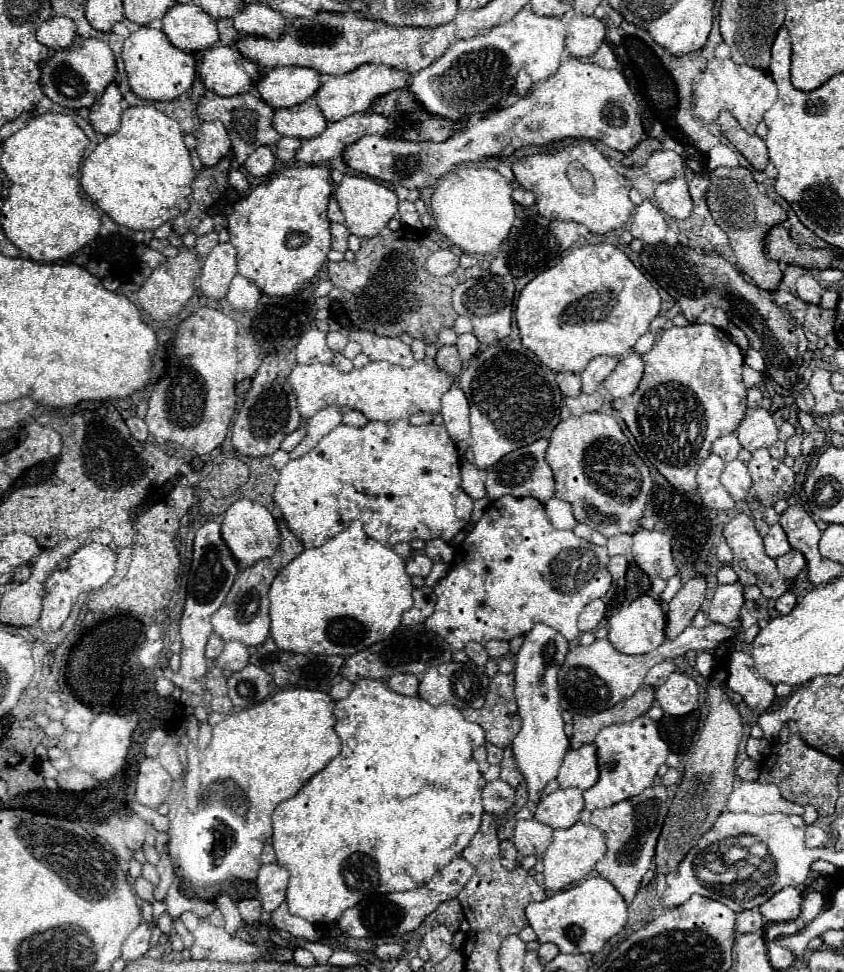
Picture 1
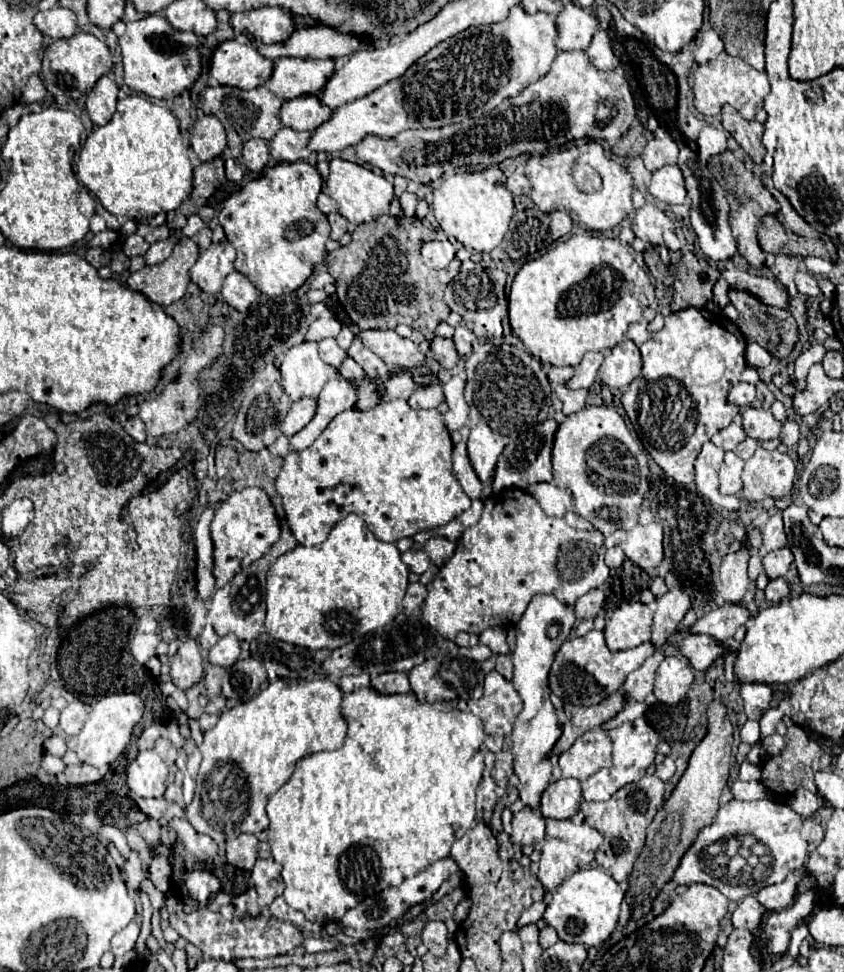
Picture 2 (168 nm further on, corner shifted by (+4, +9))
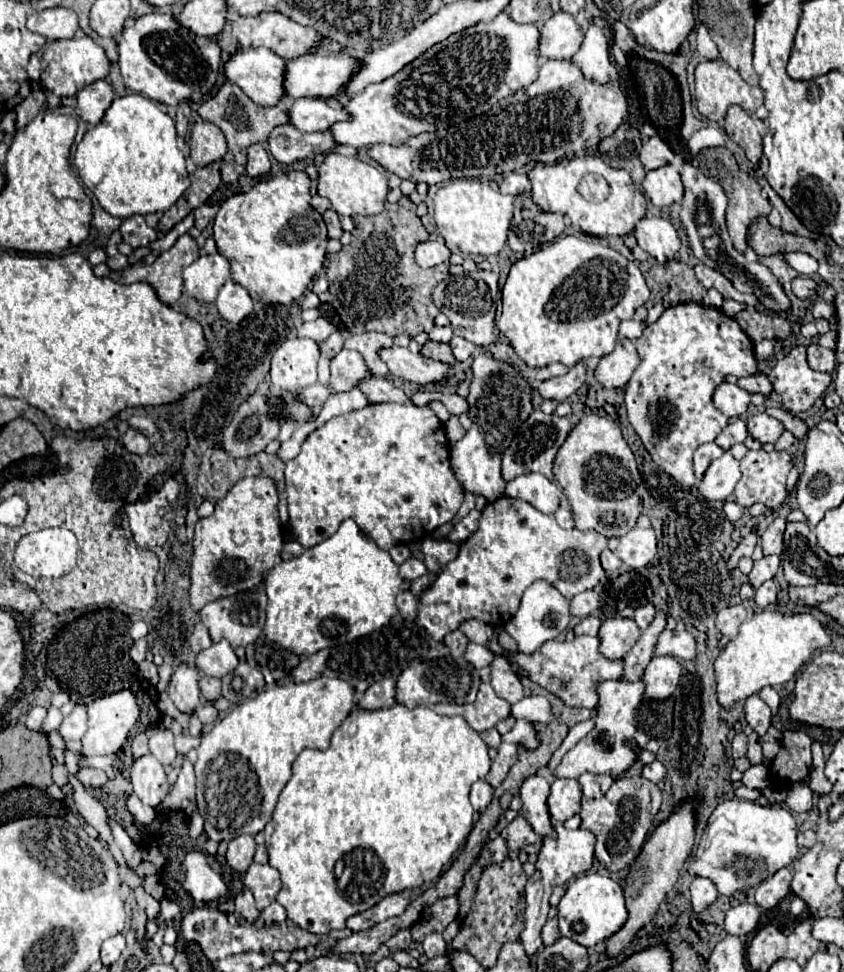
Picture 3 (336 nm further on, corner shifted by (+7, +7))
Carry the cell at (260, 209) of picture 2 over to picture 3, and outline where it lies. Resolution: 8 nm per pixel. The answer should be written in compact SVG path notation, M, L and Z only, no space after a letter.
M291 170L269 180L262 178L249 192L235 194L219 206L213 222L217 250L231 264L231 280L241 284L257 302L291 304L323 268L327 228L321 214L309 204L309 184L305 172Z

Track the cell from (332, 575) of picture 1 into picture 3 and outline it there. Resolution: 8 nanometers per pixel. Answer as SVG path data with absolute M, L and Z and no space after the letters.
M345 520L327 540L305 550L299 558L285 560L267 572L265 592L269 602L263 632L267 640L299 656L309 656L335 644L353 642L363 634L379 630L397 614L395 596L401 592L401 584L403 580L399 576L399 568L391 560L389 552L381 550L371 538L367 538L353 520Z

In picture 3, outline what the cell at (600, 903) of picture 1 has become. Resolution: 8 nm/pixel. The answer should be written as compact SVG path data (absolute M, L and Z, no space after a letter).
M583 874L567 884L567 892L559 902L559 930L563 936L583 944L595 946L611 938L627 920L627 906L621 886L603 874Z

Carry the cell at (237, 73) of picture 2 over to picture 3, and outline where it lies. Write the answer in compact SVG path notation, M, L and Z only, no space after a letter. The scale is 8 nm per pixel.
M267 48L237 50L225 64L225 76L255 104L275 106L283 96L285 60Z

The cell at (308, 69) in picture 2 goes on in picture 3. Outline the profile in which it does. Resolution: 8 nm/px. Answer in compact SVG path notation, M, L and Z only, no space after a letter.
M324 37L321 40L321 46L311 49L310 54L287 62L287 74L285 74L287 96L293 96L293 98L339 96L339 90L343 90L343 86L347 86L347 78L351 78L351 74L355 74L355 70L359 70L359 58L353 58L345 50L333 51L329 47L333 47L333 40Z

